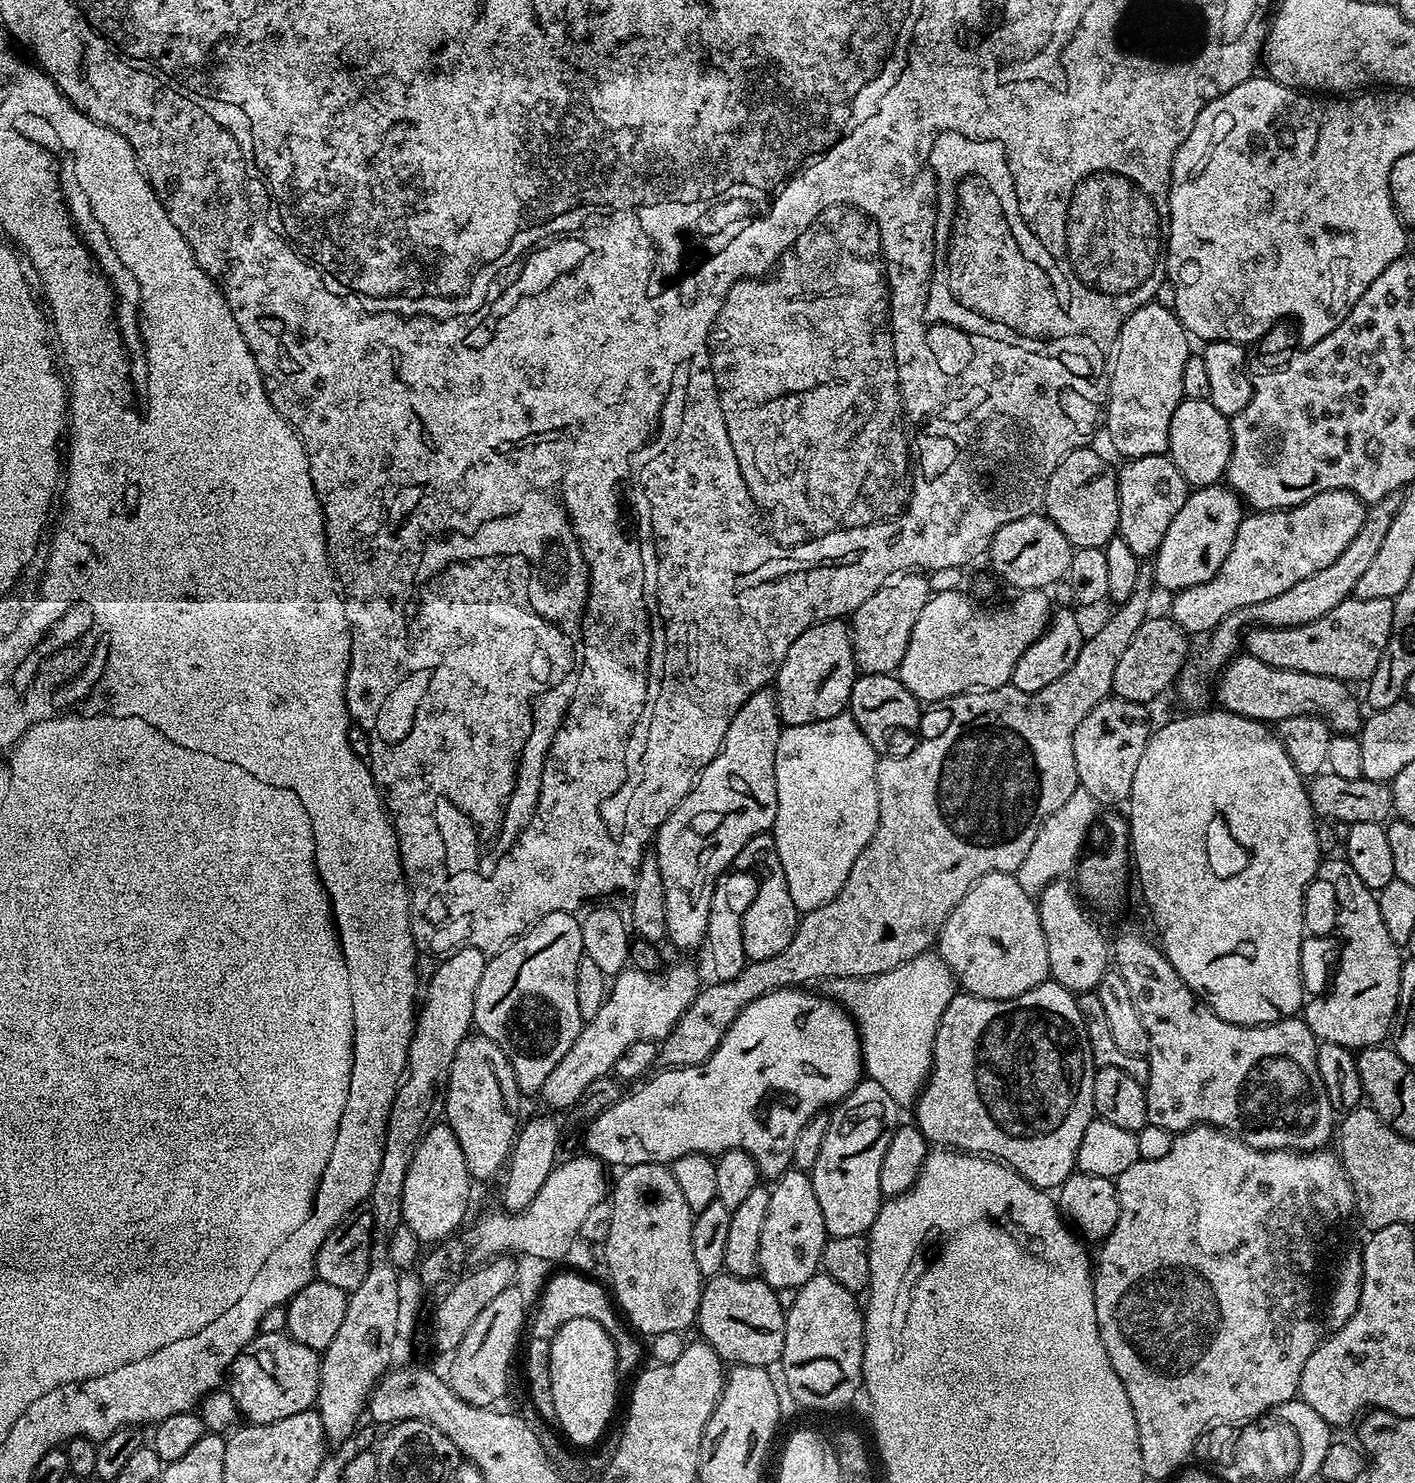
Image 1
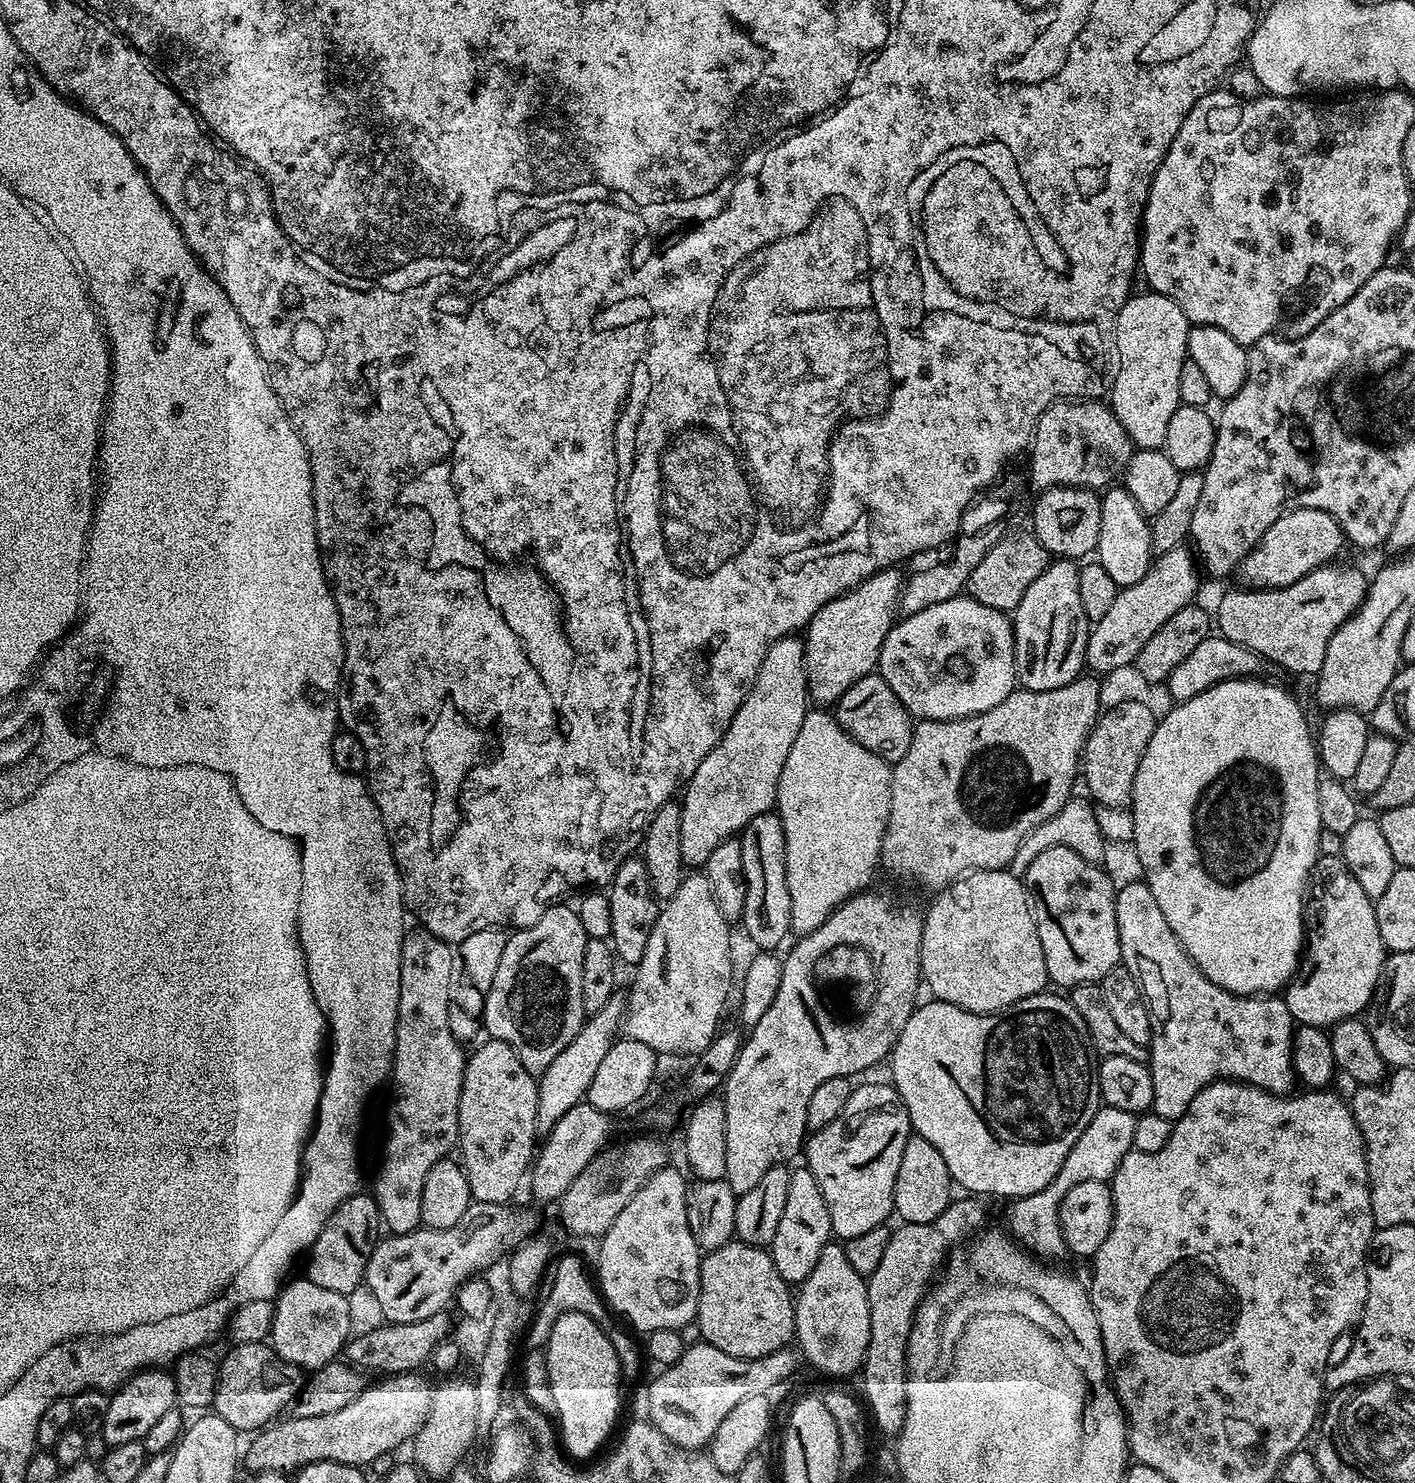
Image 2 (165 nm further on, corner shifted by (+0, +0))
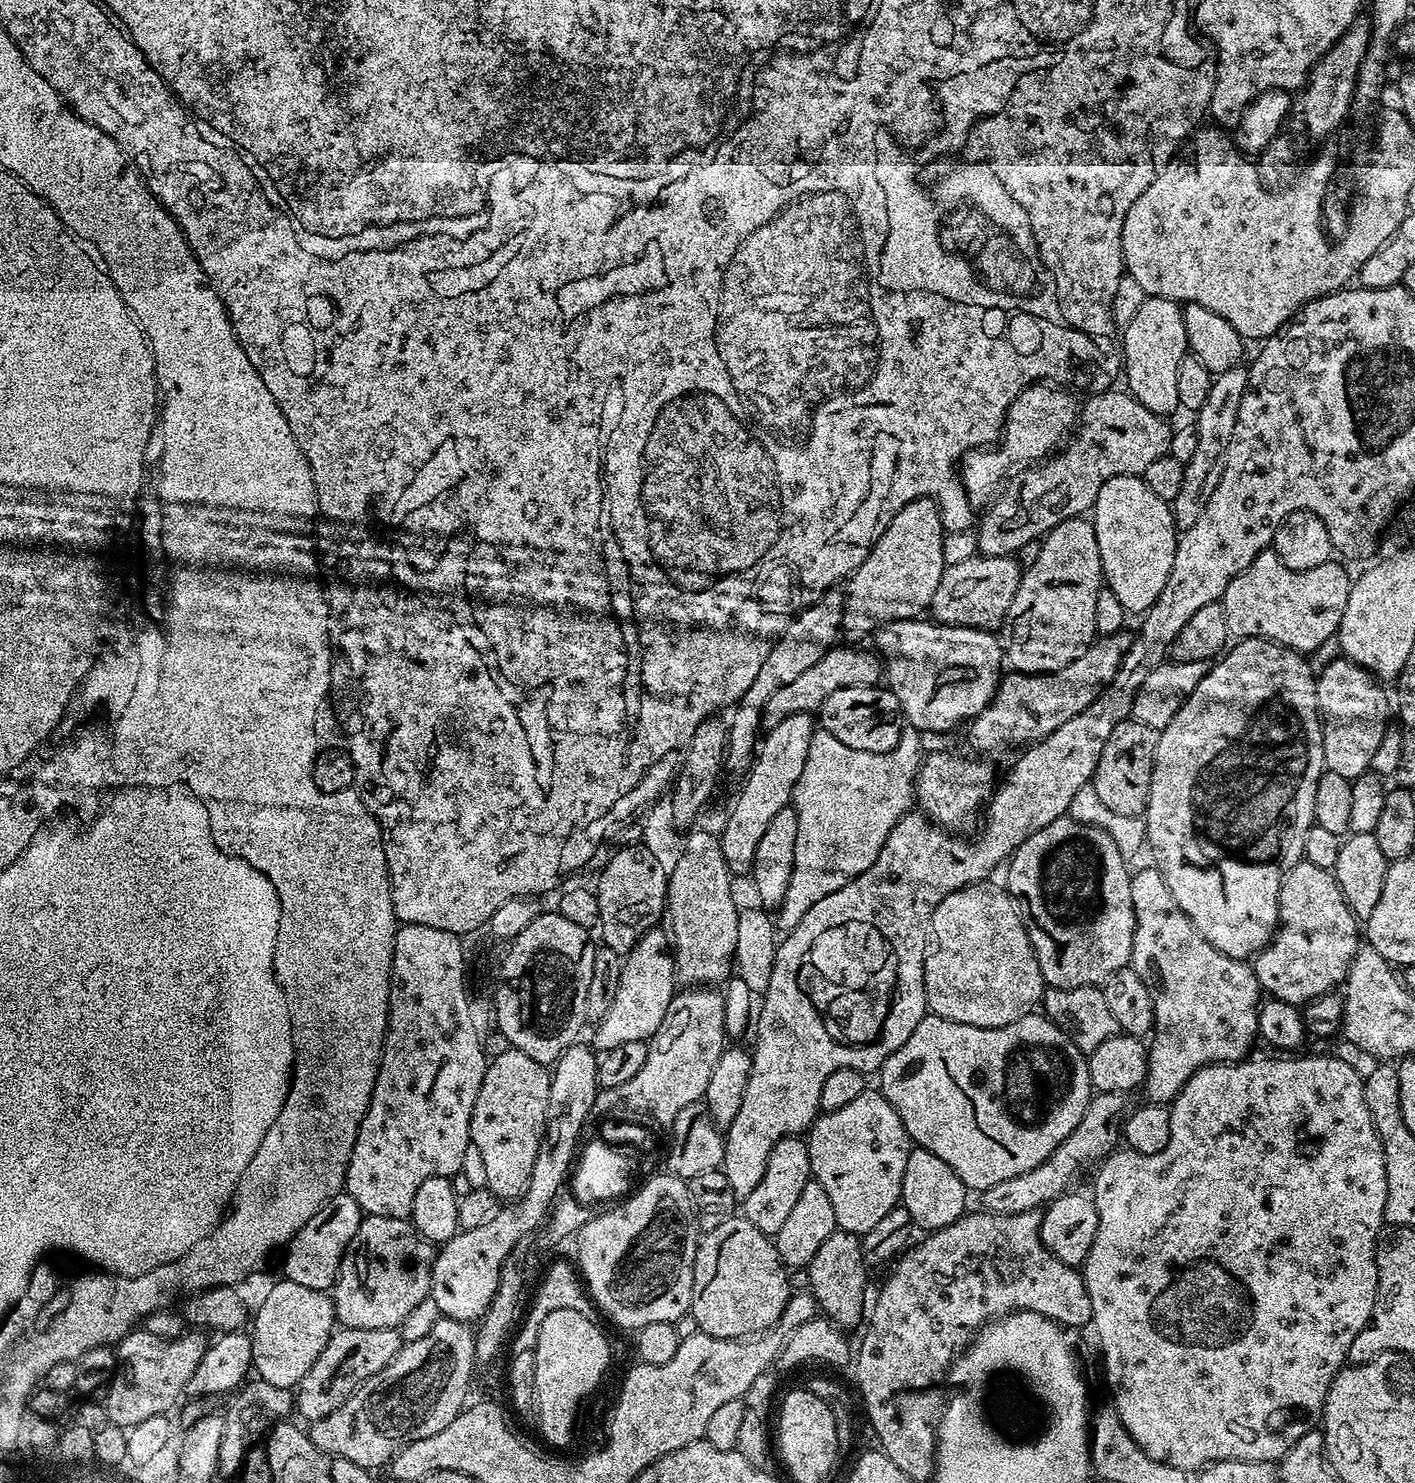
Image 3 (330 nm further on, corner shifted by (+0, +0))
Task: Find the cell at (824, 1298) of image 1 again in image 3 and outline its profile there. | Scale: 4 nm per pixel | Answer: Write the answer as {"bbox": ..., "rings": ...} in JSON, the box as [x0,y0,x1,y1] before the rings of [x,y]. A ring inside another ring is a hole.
{"bbox":[806,1230,870,1330],"rings":[[[839,1230],[832,1232],[830,1238],[822,1242],[818,1254],[814,1254],[814,1258],[808,1263],[806,1269],[809,1284],[807,1287],[812,1297],[815,1298],[819,1311],[833,1324],[844,1330],[854,1327],[860,1319],[863,1321],[866,1316],[864,1287],[868,1284],[870,1272],[864,1262],[860,1241],[861,1237],[855,1236],[853,1232]]]}

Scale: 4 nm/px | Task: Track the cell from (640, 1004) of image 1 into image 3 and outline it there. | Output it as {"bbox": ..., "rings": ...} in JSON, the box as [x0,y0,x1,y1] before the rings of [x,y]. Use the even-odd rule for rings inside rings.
{"bbox":[666,831,739,986],"rings":[[[689,831],[683,837],[681,856],[672,873],[668,874],[668,902],[666,924],[670,929],[672,959],[676,962],[676,979],[684,986],[716,986],[733,975],[735,942],[737,941],[739,911],[730,896],[733,873],[722,858],[719,835],[713,832]]]}

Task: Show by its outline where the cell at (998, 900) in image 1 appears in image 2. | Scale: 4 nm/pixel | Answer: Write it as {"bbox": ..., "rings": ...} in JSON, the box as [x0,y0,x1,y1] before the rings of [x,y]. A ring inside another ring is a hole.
{"bbox":[920,868,1049,1016],"rings":[[[981,868],[952,881],[933,900],[923,913],[920,974],[935,999],[990,1016],[1049,987],[1028,887],[1017,873]]]}

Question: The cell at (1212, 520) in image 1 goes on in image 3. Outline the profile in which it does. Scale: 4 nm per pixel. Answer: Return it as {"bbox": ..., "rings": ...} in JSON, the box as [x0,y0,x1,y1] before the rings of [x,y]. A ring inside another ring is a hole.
{"bbox":[967,631,1132,753],"rings":[[[1127,631],[1116,632],[1113,636],[1101,636],[1092,641],[1092,645],[1070,666],[1062,666],[1057,672],[1045,672],[1043,676],[1030,676],[1027,672],[1009,671],[1001,679],[992,702],[971,719],[967,725],[968,744],[977,748],[977,753],[1000,752],[1003,748],[1016,748],[1046,738],[1062,722],[1070,722],[1118,674],[1118,668],[1128,648],[1132,645],[1132,636]]]}

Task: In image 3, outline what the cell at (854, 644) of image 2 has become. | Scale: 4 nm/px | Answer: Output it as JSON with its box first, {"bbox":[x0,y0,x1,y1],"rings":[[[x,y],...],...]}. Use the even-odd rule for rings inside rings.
{"bbox":[843,498,946,636],"rings":[[[927,498],[915,500],[902,506],[902,510],[894,514],[890,526],[886,526],[886,530],[878,538],[878,542],[874,542],[868,549],[868,557],[862,562],[862,566],[858,566],[858,570],[852,573],[847,581],[843,631],[845,633],[848,631],[852,636],[864,636],[877,627],[876,620],[887,622],[923,617],[931,609],[934,590],[938,590],[938,582],[942,582],[942,574],[946,567],[944,537],[945,530],[944,523],[940,521],[940,509],[932,500]]]}

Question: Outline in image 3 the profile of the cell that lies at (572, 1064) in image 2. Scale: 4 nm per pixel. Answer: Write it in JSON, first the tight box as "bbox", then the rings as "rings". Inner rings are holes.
{"bbox":[596,926,678,1053],"rings":[[[657,926],[638,941],[631,952],[623,957],[622,978],[618,978],[618,994],[606,1010],[606,1018],[596,1025],[596,1044],[601,1053],[609,1052],[622,1042],[649,1041],[662,1026],[666,1010],[678,988],[676,962],[672,959],[670,936],[663,927]]]}

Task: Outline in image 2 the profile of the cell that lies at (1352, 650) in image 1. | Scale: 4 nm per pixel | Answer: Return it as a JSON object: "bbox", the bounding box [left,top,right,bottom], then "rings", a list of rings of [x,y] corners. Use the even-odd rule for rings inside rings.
{"bbox":[1214,562,1369,677],"rings":[[[1329,562],[1285,588],[1239,586],[1226,593],[1217,602],[1216,612],[1214,608],[1219,635],[1238,646],[1246,646],[1246,650],[1254,650],[1269,665],[1277,664],[1288,672],[1315,677],[1322,670],[1330,638],[1359,610],[1368,593],[1369,577],[1340,563]]]}

